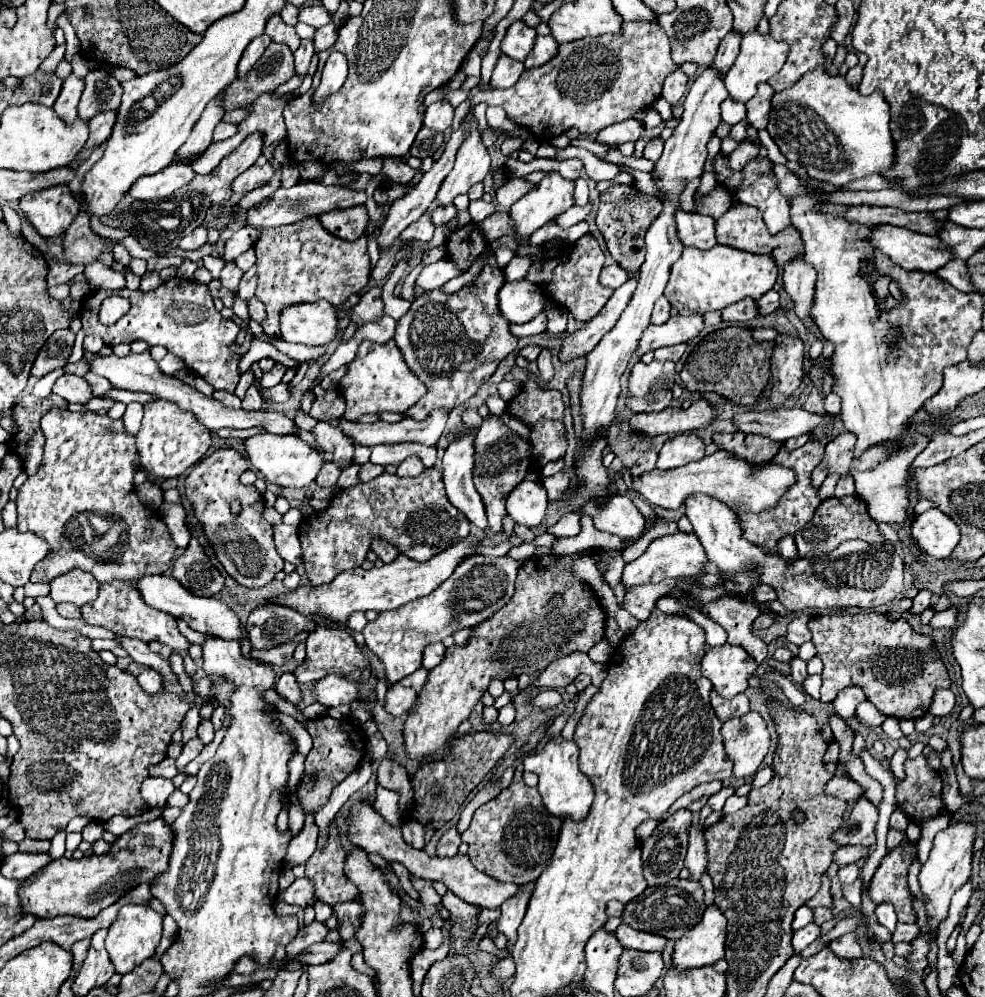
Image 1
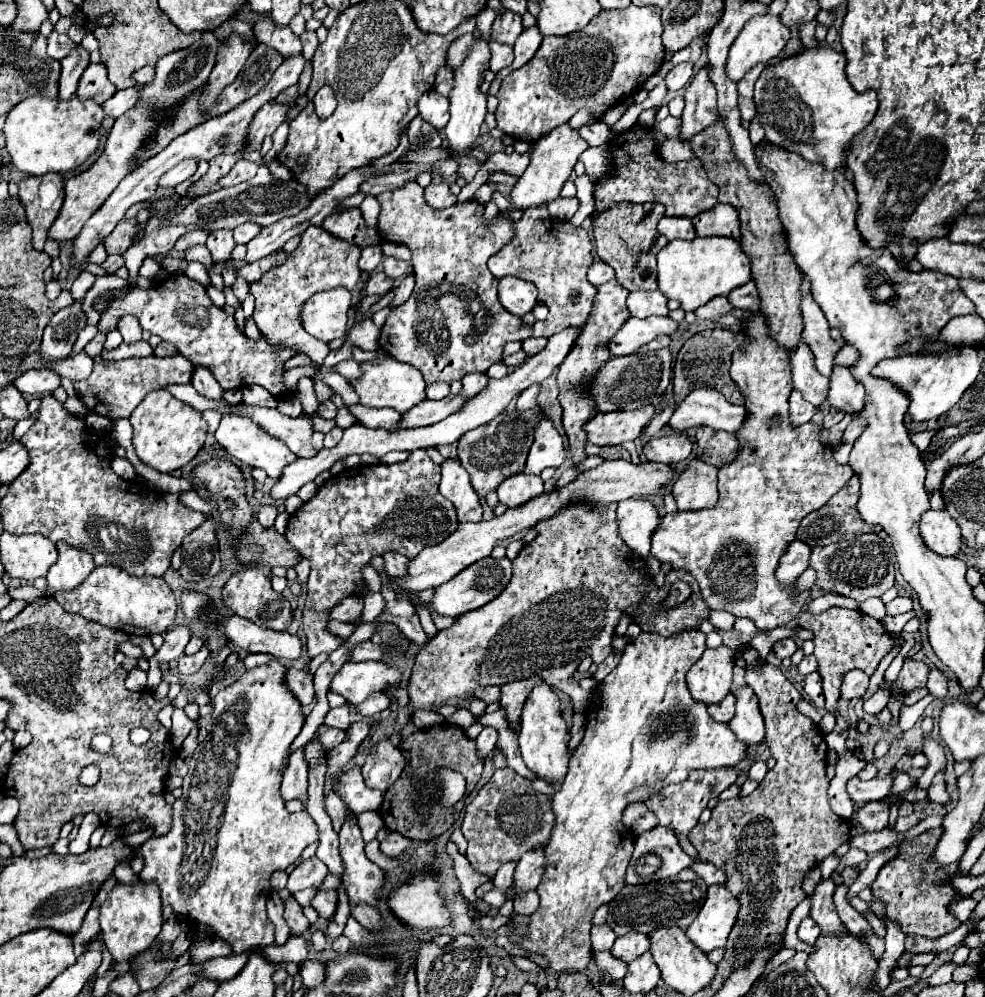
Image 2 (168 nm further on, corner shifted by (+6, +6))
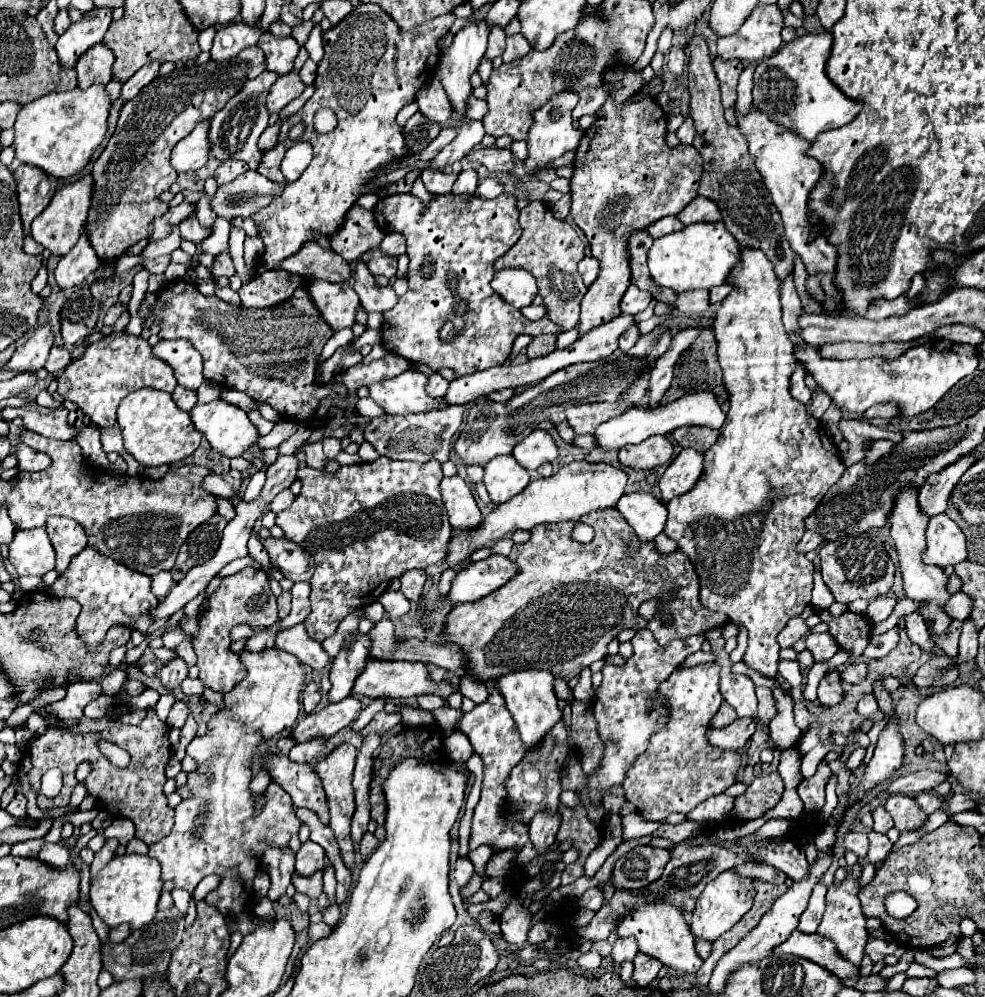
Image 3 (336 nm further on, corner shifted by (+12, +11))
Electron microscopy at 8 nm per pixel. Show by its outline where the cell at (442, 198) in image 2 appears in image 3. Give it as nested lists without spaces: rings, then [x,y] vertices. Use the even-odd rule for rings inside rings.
[[[426,169],[420,179],[424,181],[426,189],[432,193],[432,195],[448,195],[452,191],[452,185],[456,181],[456,175],[454,173],[442,173],[442,171],[432,171],[432,169]]]

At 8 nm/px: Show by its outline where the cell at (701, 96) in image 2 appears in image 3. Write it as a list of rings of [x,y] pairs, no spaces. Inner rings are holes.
[[[686,117],[684,123],[682,123],[682,127],[676,131],[676,135],[678,135],[678,139],[680,139],[682,145],[692,145],[694,133],[696,133],[696,131],[694,131],[694,121],[692,121],[692,117]]]

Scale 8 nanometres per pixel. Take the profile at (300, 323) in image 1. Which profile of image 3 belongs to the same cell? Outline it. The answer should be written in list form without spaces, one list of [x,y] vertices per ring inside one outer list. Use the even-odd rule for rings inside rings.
[[[312,281],[308,285],[308,291],[322,317],[334,331],[352,327],[356,323],[356,309],[360,307],[360,299],[348,283]]]

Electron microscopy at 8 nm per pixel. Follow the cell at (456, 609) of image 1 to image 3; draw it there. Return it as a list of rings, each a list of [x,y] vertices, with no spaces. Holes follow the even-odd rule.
[[[492,555],[488,559],[476,561],[456,575],[452,581],[450,599],[454,603],[478,601],[498,587],[506,585],[516,573],[518,567],[514,567],[514,563],[504,555]]]

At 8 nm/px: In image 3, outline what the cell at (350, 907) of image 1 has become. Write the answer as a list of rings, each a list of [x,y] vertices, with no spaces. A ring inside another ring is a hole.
[[[322,871],[314,873],[314,877],[302,877],[298,873],[292,873],[292,885],[296,891],[306,893],[308,897],[318,897],[322,893]]]

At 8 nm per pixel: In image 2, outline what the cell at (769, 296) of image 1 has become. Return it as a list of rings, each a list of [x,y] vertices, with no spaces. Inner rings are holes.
[[[750,280],[748,284],[732,290],[728,294],[728,300],[734,308],[740,308],[740,310],[746,310],[746,312],[754,312],[754,310],[760,310],[760,296],[758,296],[758,290],[756,290],[756,284]]]

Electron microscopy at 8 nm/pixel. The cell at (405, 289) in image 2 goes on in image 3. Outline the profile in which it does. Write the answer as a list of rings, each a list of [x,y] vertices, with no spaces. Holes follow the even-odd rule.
[[[358,263],[354,269],[354,291],[360,295],[360,303],[368,313],[384,313],[392,305],[396,305],[398,297],[391,285],[379,287],[374,283],[374,277],[370,275],[366,263]]]

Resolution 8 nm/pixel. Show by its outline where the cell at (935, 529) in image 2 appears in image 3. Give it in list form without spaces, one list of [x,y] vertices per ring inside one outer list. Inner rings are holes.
[[[936,515],[930,517],[926,529],[926,549],[922,551],[926,565],[958,565],[966,559],[966,537],[962,529],[948,517]]]

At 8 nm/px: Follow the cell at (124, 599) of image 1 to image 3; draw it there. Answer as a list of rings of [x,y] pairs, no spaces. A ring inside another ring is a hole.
[[[86,547],[74,561],[70,561],[70,569],[62,573],[56,583],[50,587],[54,597],[72,597],[82,605],[78,617],[78,633],[84,639],[88,649],[94,649],[106,635],[112,625],[128,625],[140,633],[148,633],[152,619],[148,611],[158,605],[158,599],[150,591],[150,577],[142,573],[134,573],[132,569],[116,563],[114,559],[98,553],[92,547]]]

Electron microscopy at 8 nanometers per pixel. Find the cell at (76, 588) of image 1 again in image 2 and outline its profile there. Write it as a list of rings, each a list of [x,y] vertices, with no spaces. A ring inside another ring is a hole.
[[[58,542],[56,548],[58,548],[58,560],[50,566],[46,574],[48,596],[54,596],[60,590],[72,590],[80,586],[94,570],[92,556],[84,554],[84,550],[78,550],[64,542]]]

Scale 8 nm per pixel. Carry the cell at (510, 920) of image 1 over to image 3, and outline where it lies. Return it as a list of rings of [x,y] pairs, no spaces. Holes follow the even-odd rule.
[[[540,813],[530,821],[530,841],[538,853],[546,853],[558,833],[558,813]]]

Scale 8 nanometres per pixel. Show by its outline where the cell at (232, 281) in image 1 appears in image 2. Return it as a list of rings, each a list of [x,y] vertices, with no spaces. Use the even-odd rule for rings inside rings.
[[[216,230],[216,232],[212,232],[212,234],[208,236],[206,246],[210,248],[212,260],[214,260],[216,264],[228,262],[228,260],[230,260],[230,254],[232,254],[232,248],[234,248],[232,230]]]

